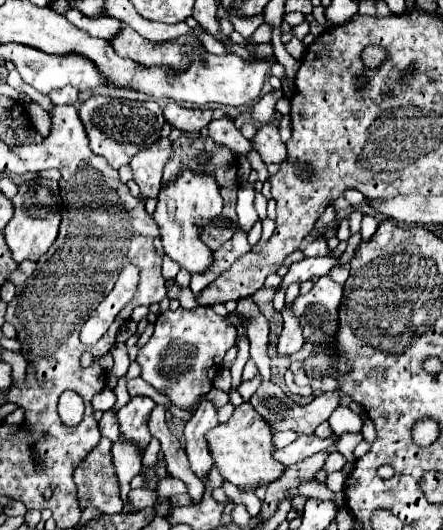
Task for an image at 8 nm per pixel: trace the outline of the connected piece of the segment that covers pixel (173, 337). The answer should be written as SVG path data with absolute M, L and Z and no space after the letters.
M179 307L177 311L163 311L155 321L149 343L137 355L137 363L143 367L141 377L151 387L165 393L173 405L189 411L191 405L211 391L213 379L221 371L221 361L235 341L237 329L211 307Z

